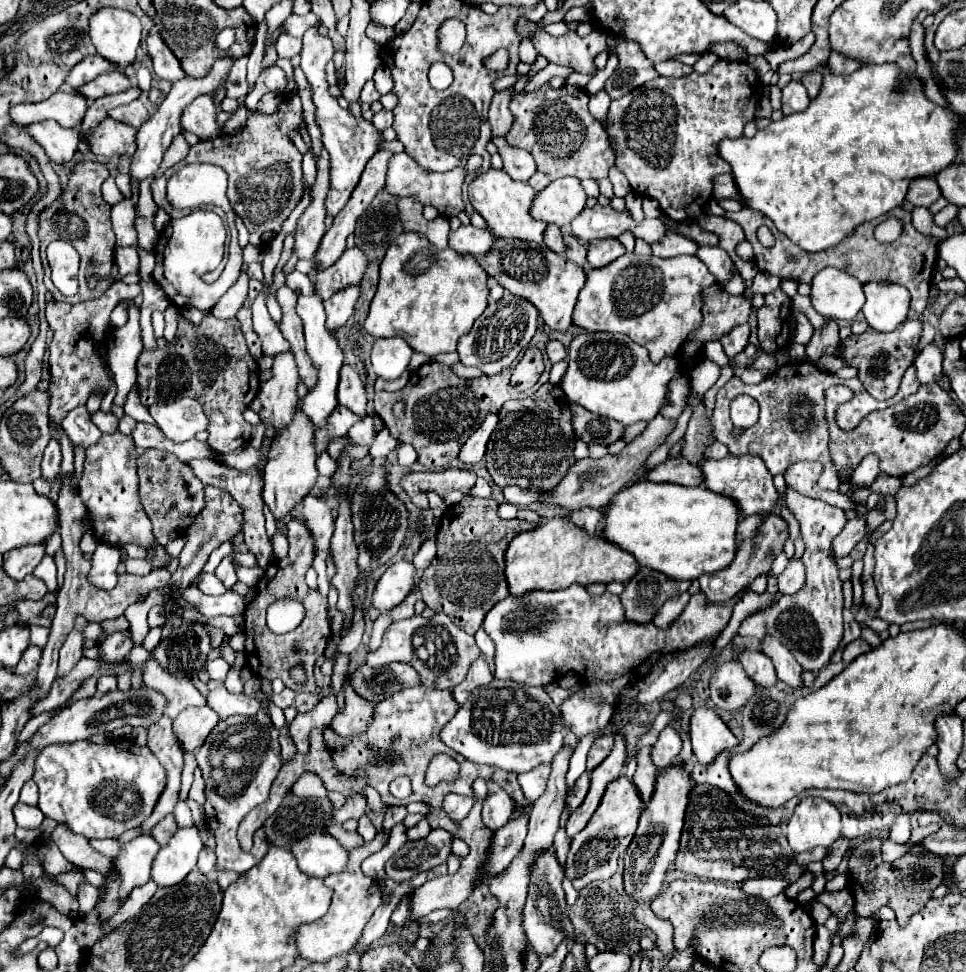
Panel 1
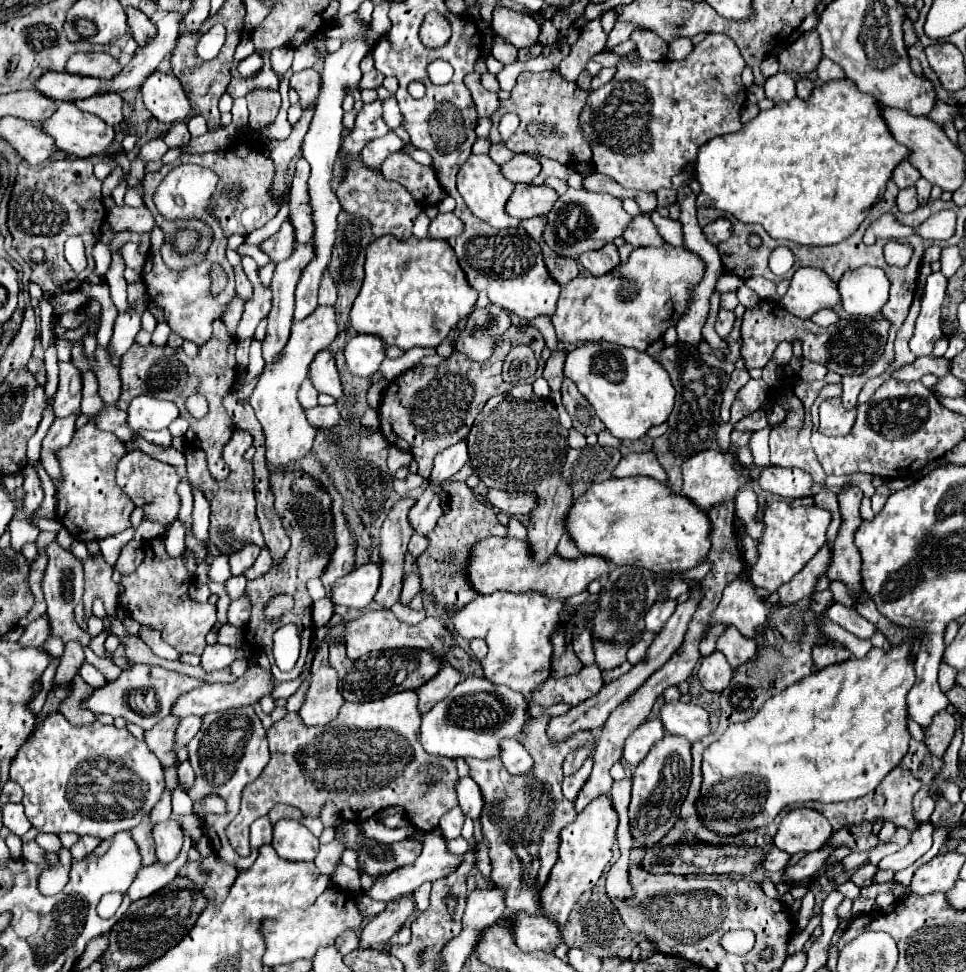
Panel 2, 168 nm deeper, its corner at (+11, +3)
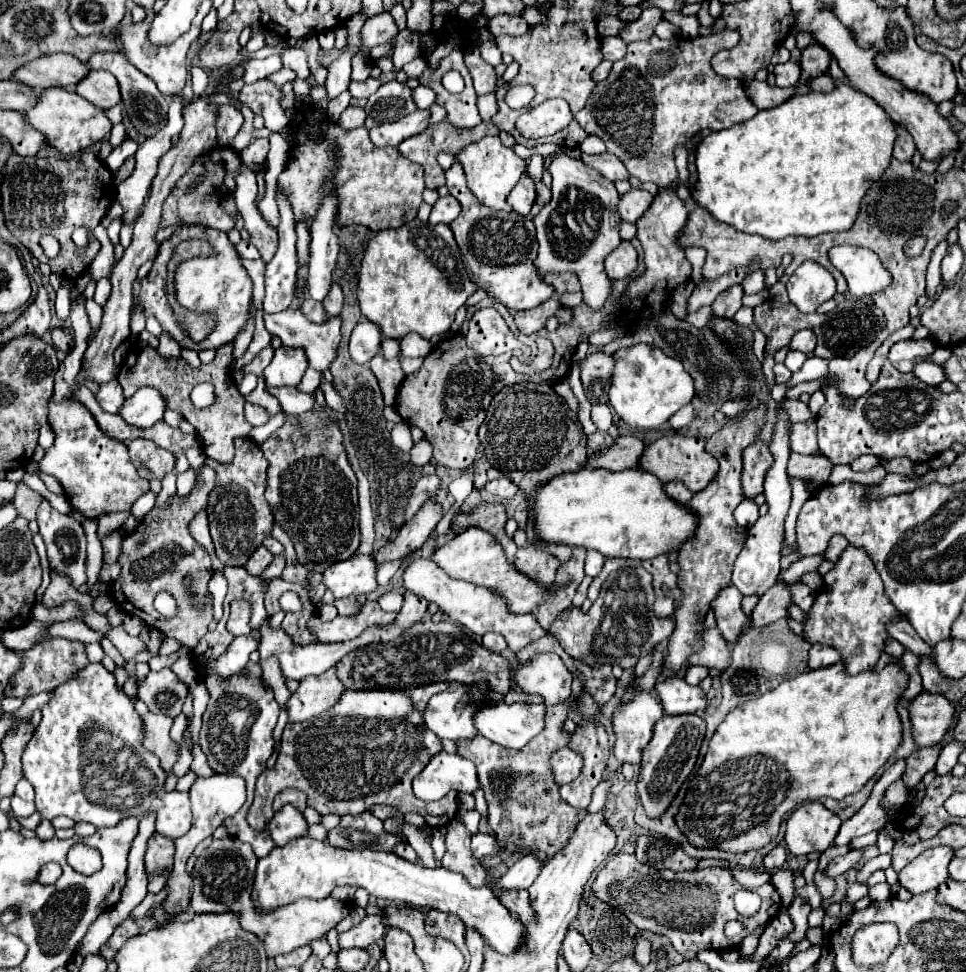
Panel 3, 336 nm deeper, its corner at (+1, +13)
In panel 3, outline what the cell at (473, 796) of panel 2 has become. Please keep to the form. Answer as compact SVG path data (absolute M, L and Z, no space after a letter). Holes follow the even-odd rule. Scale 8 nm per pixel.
M442 751L430 759L424 771L414 779L414 795L422 801L438 801L452 789L474 793L480 789L478 773L474 771L474 763L468 759Z

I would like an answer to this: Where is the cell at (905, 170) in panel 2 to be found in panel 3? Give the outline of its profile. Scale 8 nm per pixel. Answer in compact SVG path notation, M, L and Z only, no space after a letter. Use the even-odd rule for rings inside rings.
M896 125L896 127L898 127L898 141L894 145L894 157L898 161L910 161L914 157L914 153L916 153L914 139L910 139L910 135L908 135L908 131L904 127L900 127L900 125Z

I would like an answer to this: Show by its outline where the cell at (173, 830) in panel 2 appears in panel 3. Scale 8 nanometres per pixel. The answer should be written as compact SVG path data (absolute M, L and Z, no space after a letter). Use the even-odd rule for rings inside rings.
M170 791L162 795L162 807L158 809L156 817L156 833L168 837L168 839L178 839L190 831L190 797L188 793L180 791Z

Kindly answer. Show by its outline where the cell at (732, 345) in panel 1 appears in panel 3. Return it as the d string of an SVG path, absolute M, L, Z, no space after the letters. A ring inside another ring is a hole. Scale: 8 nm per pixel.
M732 285L726 291L722 291L712 303L714 315L718 315L720 319L734 319L736 311L742 307L742 295L744 293L740 285Z

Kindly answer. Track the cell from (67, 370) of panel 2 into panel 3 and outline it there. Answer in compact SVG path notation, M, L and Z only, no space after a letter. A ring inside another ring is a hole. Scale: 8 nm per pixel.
M54 329L54 331L52 331L52 343L54 343L54 347L58 347L60 351L70 351L70 349L74 347L72 335L68 335L64 329Z

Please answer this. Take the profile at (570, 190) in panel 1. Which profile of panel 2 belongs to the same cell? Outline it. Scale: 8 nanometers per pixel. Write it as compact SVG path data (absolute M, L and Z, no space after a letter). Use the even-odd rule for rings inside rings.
M518 183L514 193L506 203L506 213L516 219L530 219L536 215L548 215L554 201L558 199L556 191L546 185L524 185Z

